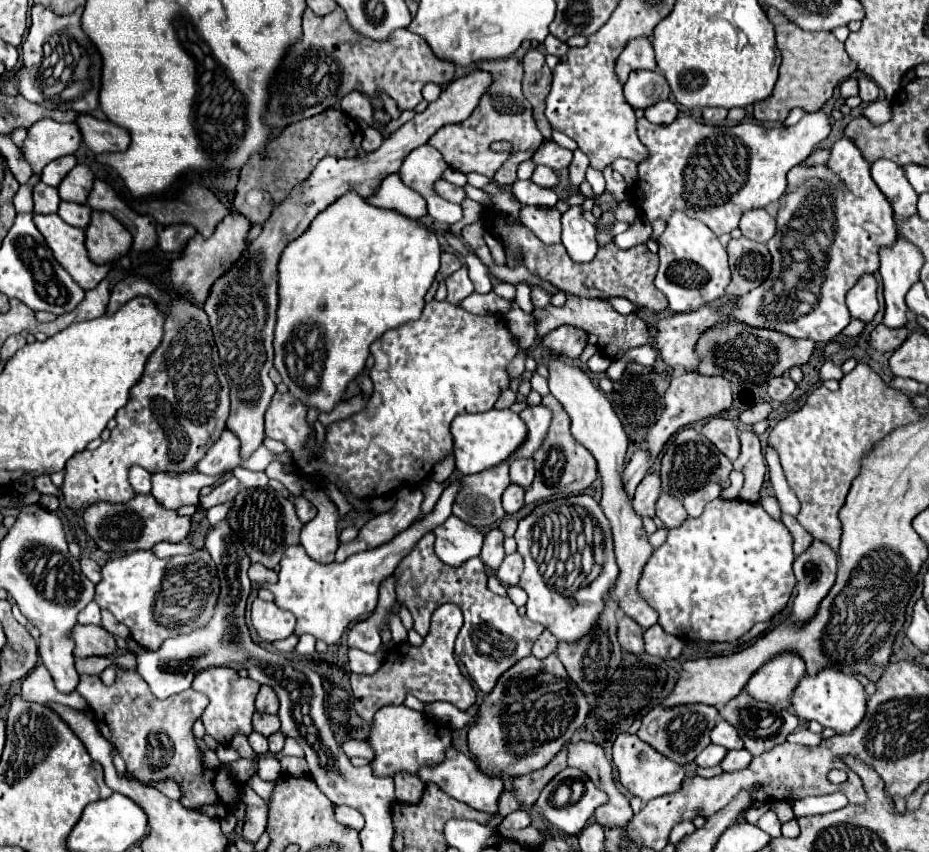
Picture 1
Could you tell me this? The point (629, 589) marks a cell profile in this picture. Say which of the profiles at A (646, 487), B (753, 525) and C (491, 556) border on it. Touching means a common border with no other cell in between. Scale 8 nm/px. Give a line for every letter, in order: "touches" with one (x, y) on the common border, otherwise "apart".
A: touches (634, 508)
B: touches (639, 591)
C: apart

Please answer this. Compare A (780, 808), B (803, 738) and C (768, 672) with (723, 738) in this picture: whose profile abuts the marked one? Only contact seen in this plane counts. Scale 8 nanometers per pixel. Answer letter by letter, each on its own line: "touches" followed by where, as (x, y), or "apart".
A: apart
B: apart
C: apart

